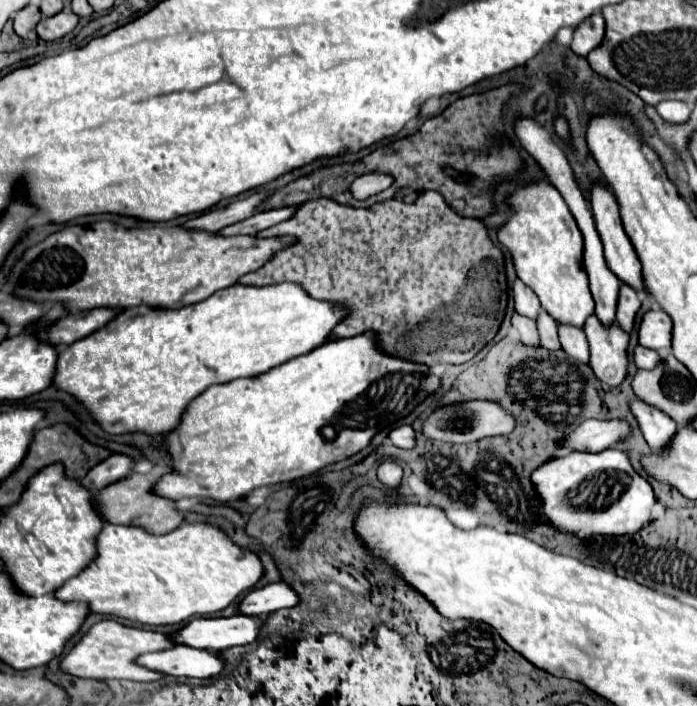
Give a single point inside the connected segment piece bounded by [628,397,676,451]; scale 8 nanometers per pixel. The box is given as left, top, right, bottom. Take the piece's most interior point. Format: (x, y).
(657, 428)

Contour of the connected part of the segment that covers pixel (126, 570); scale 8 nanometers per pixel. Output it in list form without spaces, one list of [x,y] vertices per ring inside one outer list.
[[[208,523],[180,525],[166,535],[152,537],[144,529],[124,525],[104,525],[96,535],[96,557],[76,577],[68,579],[54,597],[60,601],[84,601],[90,613],[136,621],[140,625],[176,625],[186,623],[192,617],[202,617],[228,607],[236,597],[250,591],[262,577],[260,559],[234,545],[224,531]]]

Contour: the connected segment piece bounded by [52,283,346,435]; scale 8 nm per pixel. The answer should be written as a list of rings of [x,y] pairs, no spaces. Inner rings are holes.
[[[286,283],[270,287],[232,285],[216,291],[206,301],[176,311],[156,311],[144,307],[126,309],[88,337],[58,349],[52,385],[78,399],[90,417],[110,435],[134,431],[146,435],[166,433],[180,423],[188,403],[210,385],[258,377],[276,365],[306,355],[328,339],[328,333],[332,333],[336,321],[340,321],[344,313],[346,309],[340,309],[330,301],[316,301],[308,297],[304,289],[298,289],[298,285]]]

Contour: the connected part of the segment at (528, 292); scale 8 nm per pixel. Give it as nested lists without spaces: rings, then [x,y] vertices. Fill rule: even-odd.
[[[514,279],[512,283],[512,299],[514,299],[514,309],[518,313],[524,313],[526,317],[536,319],[536,313],[540,311],[540,301],[532,293],[532,289],[528,289],[520,279]]]

